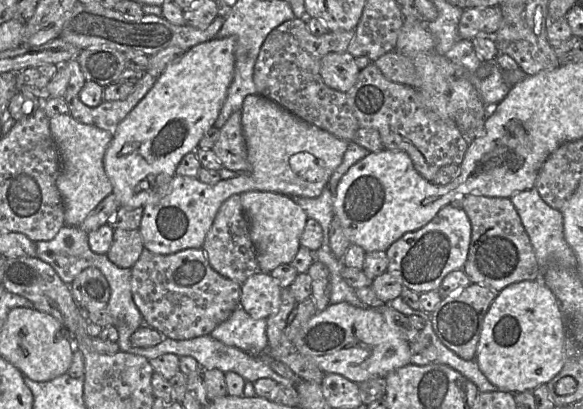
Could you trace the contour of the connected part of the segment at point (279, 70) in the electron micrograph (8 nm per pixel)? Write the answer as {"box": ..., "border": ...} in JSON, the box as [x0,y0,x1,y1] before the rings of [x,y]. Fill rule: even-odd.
{"box":[253,17,360,142],"border":[[[295,17],[292,20],[280,24],[266,37],[255,62],[253,81],[257,93],[273,100],[300,119],[342,140],[352,142],[355,133],[360,128],[359,123],[349,104],[346,93],[332,89],[324,83],[320,74],[320,62],[330,52],[345,52],[354,37],[354,33],[355,30],[328,31],[322,36],[314,36],[308,29],[306,18]]]}

